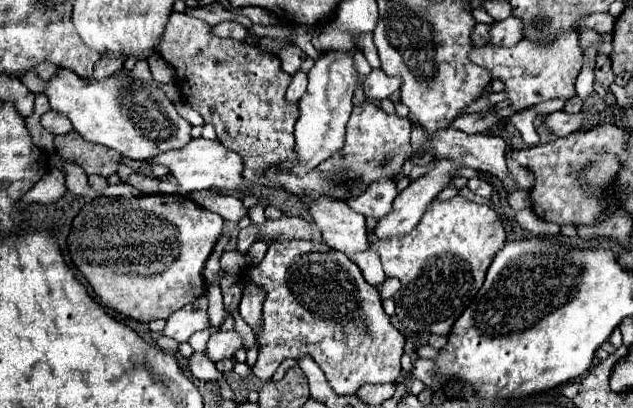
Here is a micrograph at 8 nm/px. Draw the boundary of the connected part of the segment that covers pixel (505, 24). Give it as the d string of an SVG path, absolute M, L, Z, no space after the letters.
M509 16L507 20L495 22L491 28L491 44L515 46L523 38L521 34L521 18Z

